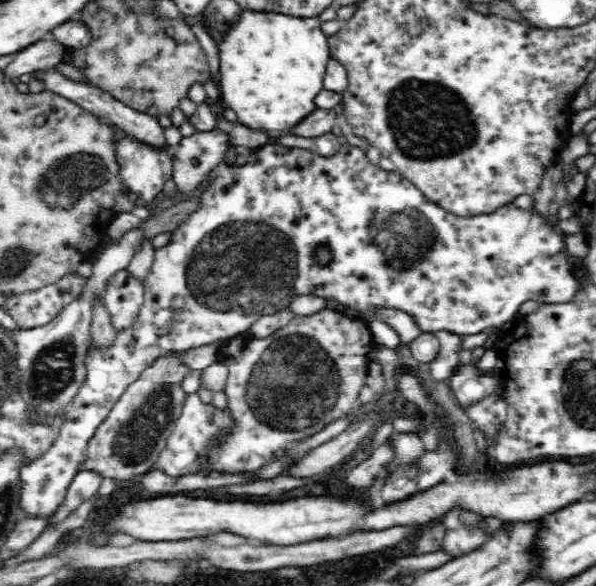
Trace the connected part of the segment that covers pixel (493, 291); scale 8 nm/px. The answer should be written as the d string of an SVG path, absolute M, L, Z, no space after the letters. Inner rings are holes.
M268 143L264 146L261 146L256 151L251 151L247 154L247 161L244 165L237 167L237 165L230 165L225 161L217 163L215 169L212 169L212 172L209 174L209 178L207 180L208 186L204 189L201 197L199 198L200 207L196 209L196 211L192 211L190 215L188 215L187 219L177 227L178 231L174 231L174 235L172 235L169 244L162 248L158 248L158 251L155 251L155 257L153 259L153 264L151 265L150 271L148 275L146 275L144 282L145 282L145 301L138 311L138 315L136 315L136 320L130 327L124 329L122 332L116 331L116 339L114 339L114 343L112 345L108 345L106 348L100 349L93 343L93 339L90 337L90 341L88 341L88 349L87 349L87 357L84 361L84 365L86 365L86 377L85 380L82 382L78 393L74 396L73 402L71 403L70 409L68 412L65 413L65 421L64 424L60 427L60 433L58 433L59 437L48 447L48 451L40 455L40 457L32 460L28 465L24 465L19 469L19 477L20 477L20 496L21 502L19 503L20 508L22 509L22 514L24 516L44 516L44 515L51 515L54 514L55 511L65 502L68 488L70 487L71 481L76 477L76 474L80 471L81 465L87 461L87 447L88 442L92 441L92 437L96 433L98 427L101 426L101 423L109 416L110 410L116 405L116 402L124 395L125 391L127 390L128 386L131 386L141 374L141 371L144 371L147 367L150 367L158 358L166 355L168 352L183 352L188 351L189 349L196 349L202 345L208 345L214 343L216 341L223 341L228 340L229 338L233 338L236 334L246 332L246 329L252 325L252 323L256 323L258 319L262 316L269 316L279 312L280 310L288 310L289 305L293 303L296 297L300 297L302 295L312 295L315 297L320 297L324 299L334 299L338 301L340 304L352 307L362 313L361 318L363 317L364 313L368 312L368 308L391 308L391 309L398 309L400 312L404 312L414 319L416 322L416 326L420 328L421 332L426 333L433 333L439 331L446 331L452 334L461 335L462 337L465 335L474 335L474 333L482 333L484 329L488 329L488 327L497 327L499 328L500 325L504 325L505 321L510 321L512 319L513 313L518 313L520 306L530 300L538 302L539 304L562 304L562 303L569 303L573 301L575 294L579 291L580 284L574 278L572 272L570 272L570 265L568 264L568 260L566 257L568 253L564 251L564 236L556 229L555 224L553 221L549 221L546 217L534 211L533 209L523 209L514 204L506 204L502 205L502 207L496 209L495 212L492 213L480 213L475 216L470 217L462 217L456 216L454 213L450 214L448 211L445 211L443 207L440 205L433 203L433 201L428 200L424 196L424 193L421 193L412 183L411 181L406 180L402 173L398 172L398 170L394 171L384 171L378 165L373 165L368 159L366 155L366 151L364 149L353 146L352 144L347 143L343 149L338 150L334 155L328 157L321 157L320 155L316 155L306 149L297 148L297 147L288 147L285 145ZM319 247L330 247L330 251L332 252L333 259L328 265L325 267L320 267L316 264L316 250Z

